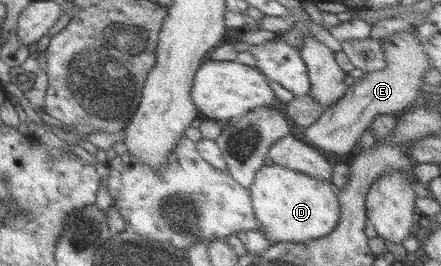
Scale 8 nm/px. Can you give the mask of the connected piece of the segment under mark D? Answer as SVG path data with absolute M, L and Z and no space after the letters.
M278 165L263 166L248 187L251 210L261 234L273 243L306 243L326 235L336 225L339 205L336 188Z

